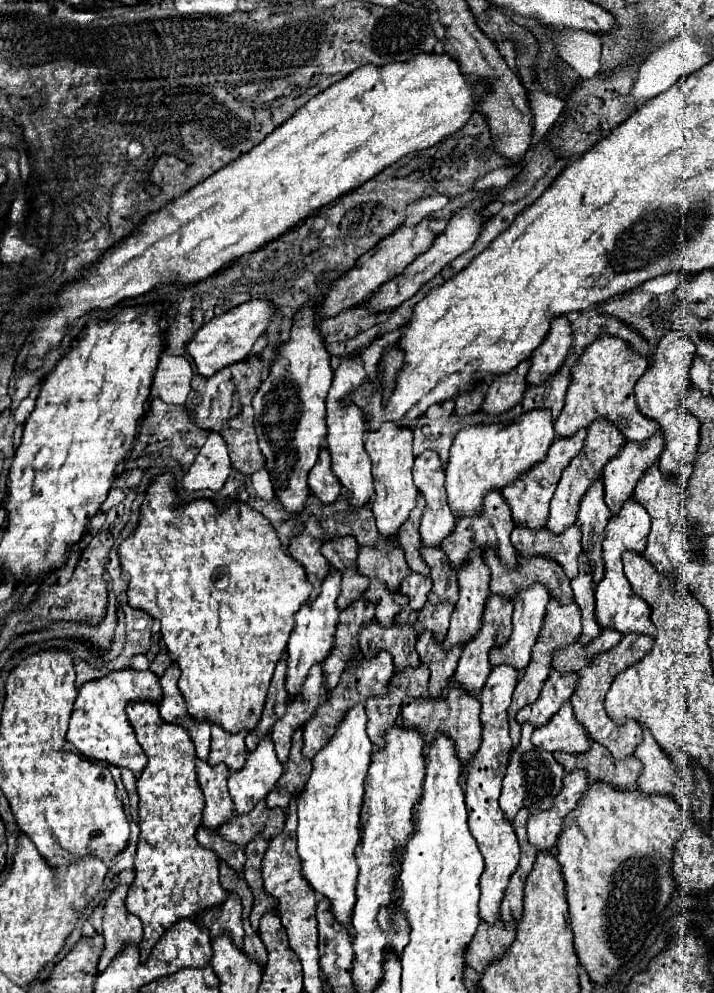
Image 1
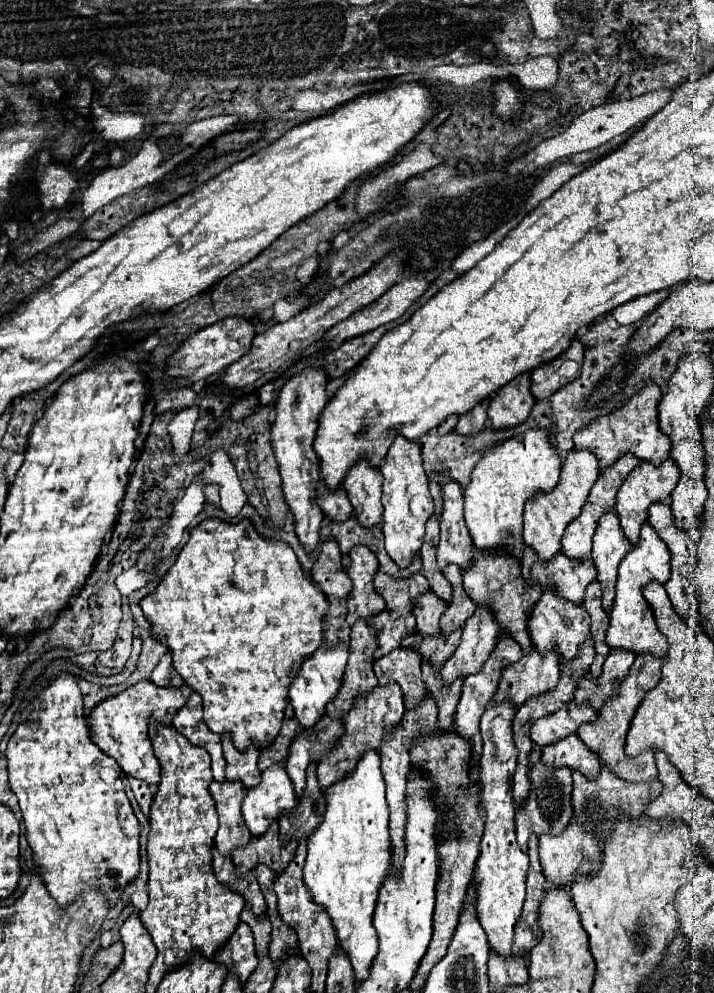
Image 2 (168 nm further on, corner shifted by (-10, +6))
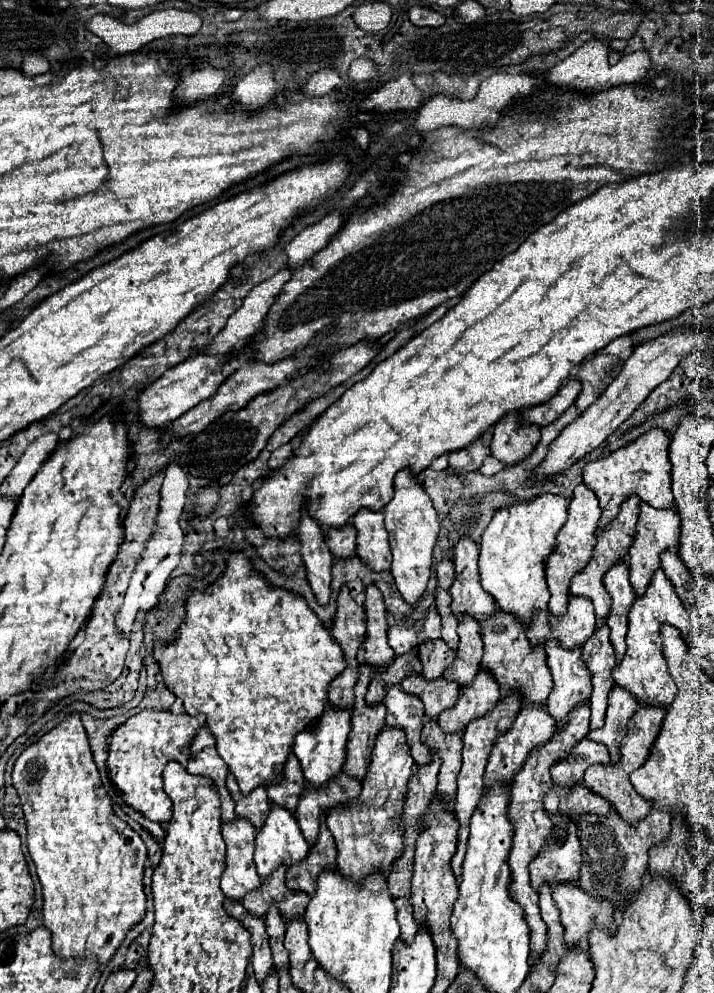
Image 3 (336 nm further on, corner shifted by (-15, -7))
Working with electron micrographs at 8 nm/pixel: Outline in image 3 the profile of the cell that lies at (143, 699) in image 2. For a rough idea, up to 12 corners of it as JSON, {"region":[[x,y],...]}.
{"region":[[143,710],[111,734],[127,806],[167,824],[161,772],[187,766],[205,716]]}

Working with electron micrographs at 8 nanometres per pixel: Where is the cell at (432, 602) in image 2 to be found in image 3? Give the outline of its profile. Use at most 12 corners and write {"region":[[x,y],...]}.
{"region":[[443,640],[419,646],[429,680],[441,678],[455,660]]}

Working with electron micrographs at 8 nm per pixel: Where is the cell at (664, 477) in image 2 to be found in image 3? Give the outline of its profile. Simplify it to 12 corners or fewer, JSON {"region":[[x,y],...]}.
{"region":[[641,504],[627,560],[637,596],[679,548],[679,514]]}

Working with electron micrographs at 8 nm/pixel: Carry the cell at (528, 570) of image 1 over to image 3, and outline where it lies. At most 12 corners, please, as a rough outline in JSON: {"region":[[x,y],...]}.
{"region":[[547,642],[553,692],[547,710],[555,724],[591,696],[581,650]]}

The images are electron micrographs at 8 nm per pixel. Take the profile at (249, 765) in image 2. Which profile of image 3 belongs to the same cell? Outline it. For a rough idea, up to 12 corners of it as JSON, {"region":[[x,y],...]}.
{"region":[[233,774],[227,788],[237,816],[245,816],[259,830],[271,810],[265,786],[249,796],[241,794]]}

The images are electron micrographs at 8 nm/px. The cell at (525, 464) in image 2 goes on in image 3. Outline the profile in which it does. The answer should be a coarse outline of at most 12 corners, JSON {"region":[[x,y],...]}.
{"region":[[569,502],[495,512],[479,544],[487,594],[525,626],[549,612],[545,560]]}

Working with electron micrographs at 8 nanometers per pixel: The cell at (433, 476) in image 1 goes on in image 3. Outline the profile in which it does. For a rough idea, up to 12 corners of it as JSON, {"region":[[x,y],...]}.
{"region":[[455,546],[451,608],[457,620],[491,616],[495,600],[481,588],[479,546]]}

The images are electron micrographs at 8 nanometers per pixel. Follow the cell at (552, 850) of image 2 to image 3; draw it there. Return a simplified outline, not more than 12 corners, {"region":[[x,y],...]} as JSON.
{"region":[[577,882],[555,884],[567,948],[587,948],[593,928],[615,932],[611,904]]}

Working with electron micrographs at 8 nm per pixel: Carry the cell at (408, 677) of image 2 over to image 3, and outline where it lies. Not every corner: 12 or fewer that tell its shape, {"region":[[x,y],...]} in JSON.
{"region":[[391,686],[383,700],[387,726],[403,728],[415,764],[431,756],[419,740],[423,702]]}

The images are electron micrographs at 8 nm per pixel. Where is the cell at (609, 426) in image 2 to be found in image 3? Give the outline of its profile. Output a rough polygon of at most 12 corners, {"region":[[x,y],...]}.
{"region":[[651,428],[607,458],[583,482],[603,510],[597,530],[639,496],[671,508],[669,436]]}

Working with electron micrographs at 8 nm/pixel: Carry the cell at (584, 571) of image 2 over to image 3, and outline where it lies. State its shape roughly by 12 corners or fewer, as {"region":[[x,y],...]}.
{"region":[[571,596],[561,618],[539,612],[527,638],[581,648],[595,632],[591,600]]}

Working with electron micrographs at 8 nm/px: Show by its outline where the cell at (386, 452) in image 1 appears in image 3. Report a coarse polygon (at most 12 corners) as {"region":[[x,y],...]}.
{"region":[[397,474],[385,506],[391,574],[407,604],[431,576],[441,528],[423,486]]}

